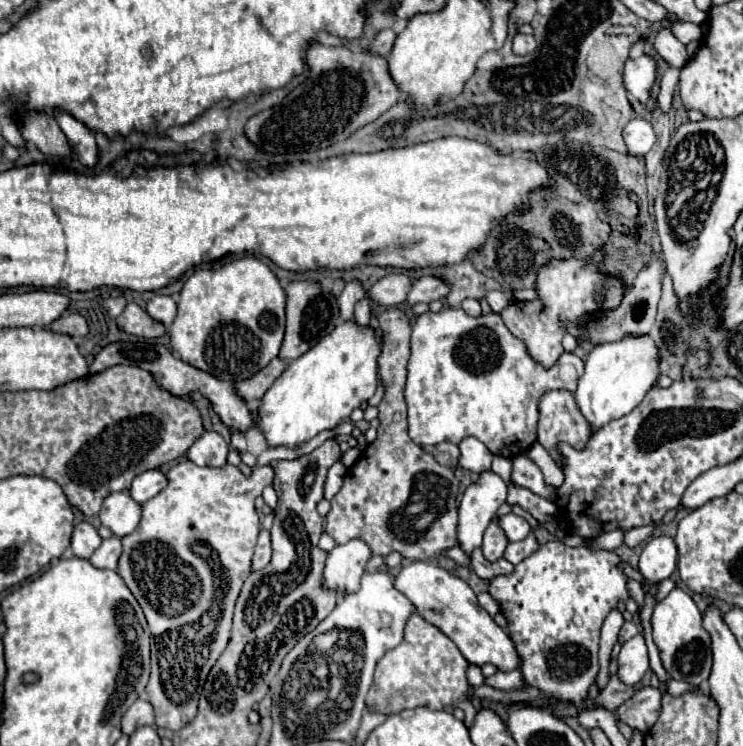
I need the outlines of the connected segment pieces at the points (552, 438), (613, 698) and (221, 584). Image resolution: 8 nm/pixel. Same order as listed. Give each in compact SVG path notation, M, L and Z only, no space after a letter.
M548 391L542 401L540 401L540 421L538 421L538 443L556 459L556 465L562 467L560 463L560 443L568 443L576 449L584 449L584 443L592 437L594 429L588 427L588 421L584 415L580 415L580 409L576 407L576 399L570 391Z
M612 675L606 689L600 691L600 695L596 699L596 705L602 705L602 707L606 707L610 711L616 711L620 707L620 703L628 701L634 693L636 693L634 687L628 687L626 683L620 681L618 675Z
M180 461L178 465L170 467L166 471L168 477L168 487L164 491L160 491L156 497L152 497L150 501L142 503L142 519L140 525L136 527L134 533L122 537L122 547L124 553L118 561L118 573L122 575L122 579L126 581L128 589L132 591L132 595L136 597L136 601L140 603L146 619L148 619L148 627L152 633L152 673L150 673L150 681L146 687L146 699L148 703L152 703L154 713L156 713L156 725L158 727L166 727L166 729L182 729L184 725L188 725L194 717L196 717L196 709L198 709L198 697L202 693L202 687L206 683L206 677L210 673L210 669L214 667L214 663L220 659L220 655L224 653L224 647L230 641L230 629L232 629L232 613L234 613L234 603L240 595L240 589L246 581L246 577L250 575L250 565L252 565L252 555L254 555L254 545L256 545L256 537L260 531L260 519L258 513L254 509L254 499L258 495L262 495L262 489L266 485L272 483L274 479L274 471L270 465L266 467L256 467L252 471L250 477L244 477L242 471L230 463L226 463L224 467L198 467L192 461Z

